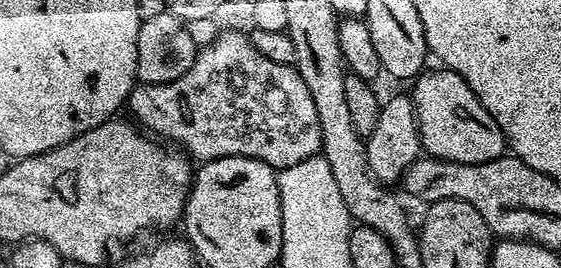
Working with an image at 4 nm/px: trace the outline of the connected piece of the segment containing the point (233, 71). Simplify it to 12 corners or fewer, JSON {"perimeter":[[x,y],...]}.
{"perimeter":[[222,29],[179,80],[134,85],[142,131],[198,163],[321,154],[294,65]]}

